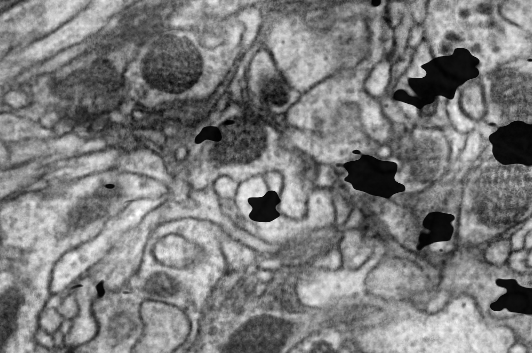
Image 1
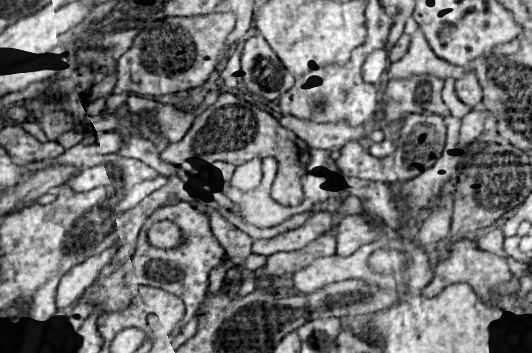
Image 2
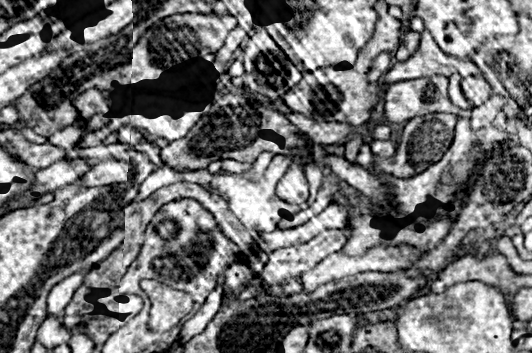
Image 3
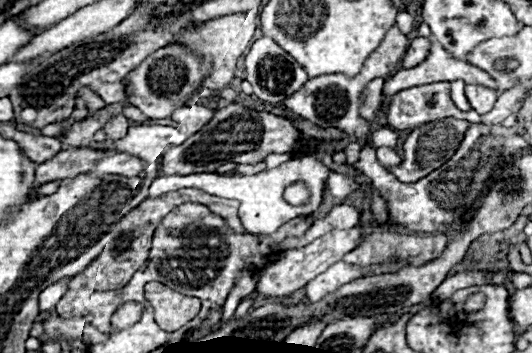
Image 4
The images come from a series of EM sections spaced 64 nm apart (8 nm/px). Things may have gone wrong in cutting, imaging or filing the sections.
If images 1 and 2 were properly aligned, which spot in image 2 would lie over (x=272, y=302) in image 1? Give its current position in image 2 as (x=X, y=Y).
(x=267, y=288)

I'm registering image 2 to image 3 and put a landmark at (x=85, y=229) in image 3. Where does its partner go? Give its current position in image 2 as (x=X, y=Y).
(x=90, y=225)

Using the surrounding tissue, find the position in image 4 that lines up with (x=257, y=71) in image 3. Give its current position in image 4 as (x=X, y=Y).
(x=263, y=76)

